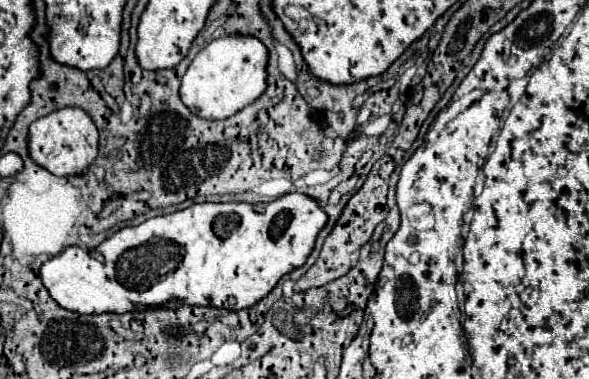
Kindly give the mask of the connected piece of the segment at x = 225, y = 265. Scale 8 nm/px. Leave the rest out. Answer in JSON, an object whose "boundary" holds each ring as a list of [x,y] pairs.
{"boundary":[[[286,193],[276,201],[266,203],[262,213],[254,211],[252,203],[194,203],[182,211],[152,217],[136,227],[124,227],[96,249],[68,247],[42,265],[40,277],[60,307],[82,315],[128,313],[146,307],[176,309],[178,305],[240,311],[256,305],[274,289],[282,275],[306,263],[314,249],[314,241],[326,223],[326,211],[322,211],[316,199],[310,199],[304,193]]]}

